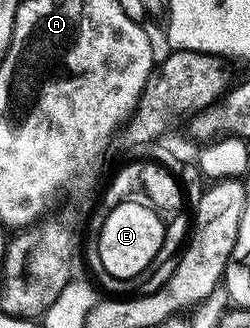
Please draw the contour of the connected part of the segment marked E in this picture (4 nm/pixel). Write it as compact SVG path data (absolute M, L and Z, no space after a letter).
M121 203L116 209L106 211L102 232L98 235L98 259L114 279L134 279L154 263L166 239L163 216L157 215L144 203Z

